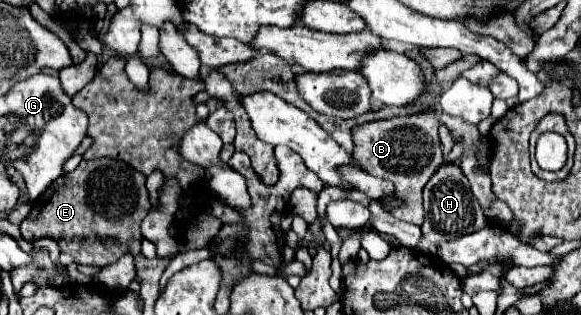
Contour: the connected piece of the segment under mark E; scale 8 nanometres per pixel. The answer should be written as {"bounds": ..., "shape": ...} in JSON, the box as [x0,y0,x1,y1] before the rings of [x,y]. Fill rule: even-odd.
{"bounds":[21,158,151,266],"shape":[[[95,158],[95,160],[81,160],[81,164],[69,172],[61,174],[33,204],[27,218],[21,222],[21,238],[33,242],[37,238],[49,236],[53,238],[61,252],[71,254],[79,264],[93,264],[93,266],[109,266],[117,262],[123,254],[141,254],[141,222],[151,210],[149,194],[145,188],[145,176],[135,170],[133,166],[125,164],[123,160],[115,158]]]}

